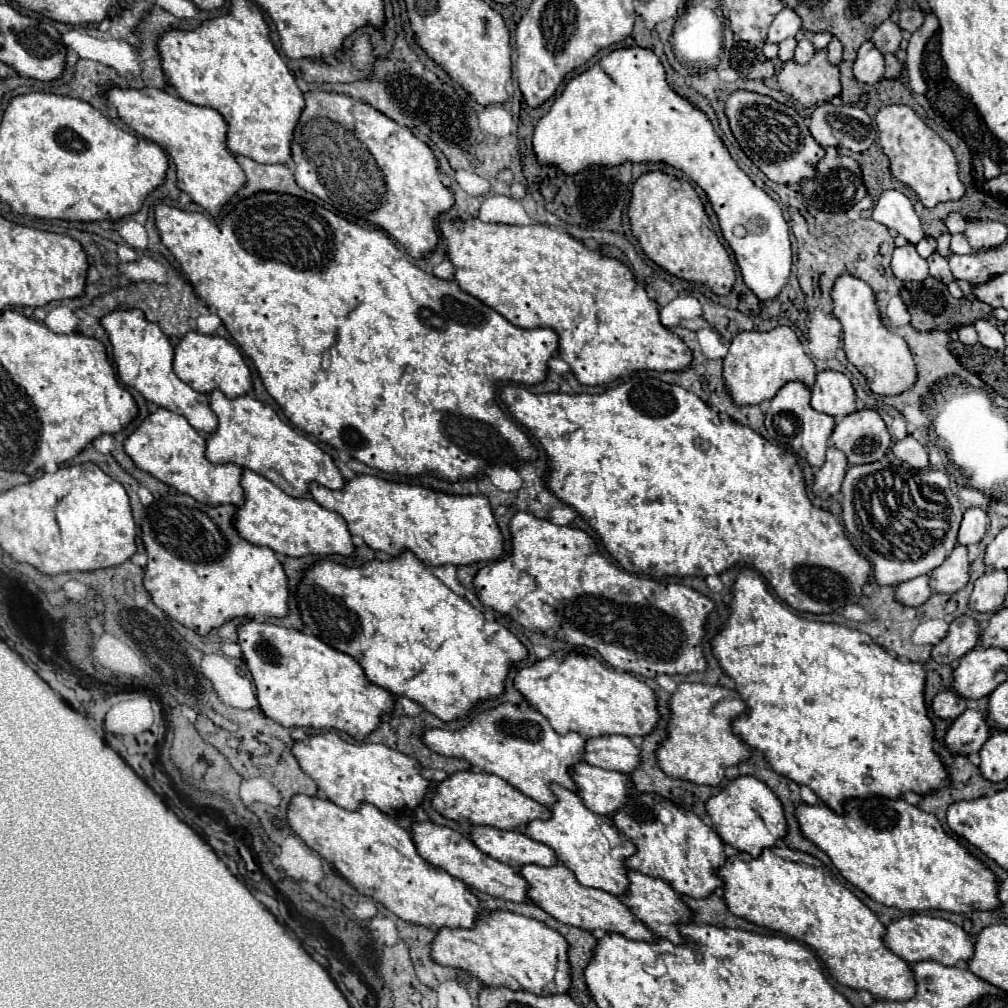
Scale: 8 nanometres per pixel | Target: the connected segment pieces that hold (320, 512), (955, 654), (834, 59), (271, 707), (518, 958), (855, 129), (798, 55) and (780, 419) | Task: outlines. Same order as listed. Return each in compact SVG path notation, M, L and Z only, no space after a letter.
M247 468L243 470L241 486L245 490L245 502L241 506L235 506L235 530L247 542L267 546L283 556L305 556L305 554L351 556L355 552L351 534L347 530L347 522L339 514L319 506L313 498L287 496L271 480Z
M959 616L949 624L947 636L933 646L931 658L939 664L953 664L979 642L979 624L969 616Z
M833 38L831 44L829 44L829 50L827 50L827 58L829 58L829 62L835 64L835 66L839 66L839 64L841 64L841 54L843 54L843 50L841 50L841 42L839 42L837 38Z
M249 620L237 628L237 642L243 650L243 660L253 676L257 688L259 708L265 716L273 718L281 726L305 726L305 728L335 728L341 732L351 734L357 740L363 740L369 732L373 732L379 722L381 714L393 710L393 698L385 688L375 686L365 678L363 668L357 664L355 658L343 654L315 636L303 634L301 630L275 626L269 622L255 622Z
M509 910L483 912L471 930L465 928L439 928L431 942L431 958L437 964L461 968L481 980L485 986L509 986L513 990L529 990L533 994L565 994L571 986L571 974L567 966L567 942L565 938L543 926L539 920L511 914Z
M819 104L809 118L809 132L823 148L843 146L853 152L865 152L877 132L865 110L853 106Z
M803 38L803 40L797 42L793 60L795 60L797 64L807 64L807 62L813 58L813 54L815 54L815 48L813 48L811 40L809 40L809 38Z
M789 382L771 400L769 412L765 414L765 428L767 428L771 440L775 440L781 446L791 448L799 458L807 460L809 466L819 468L825 462L825 450L827 450L831 430L835 428L835 420L833 420L833 416L815 412L811 408L809 390L805 384Z

